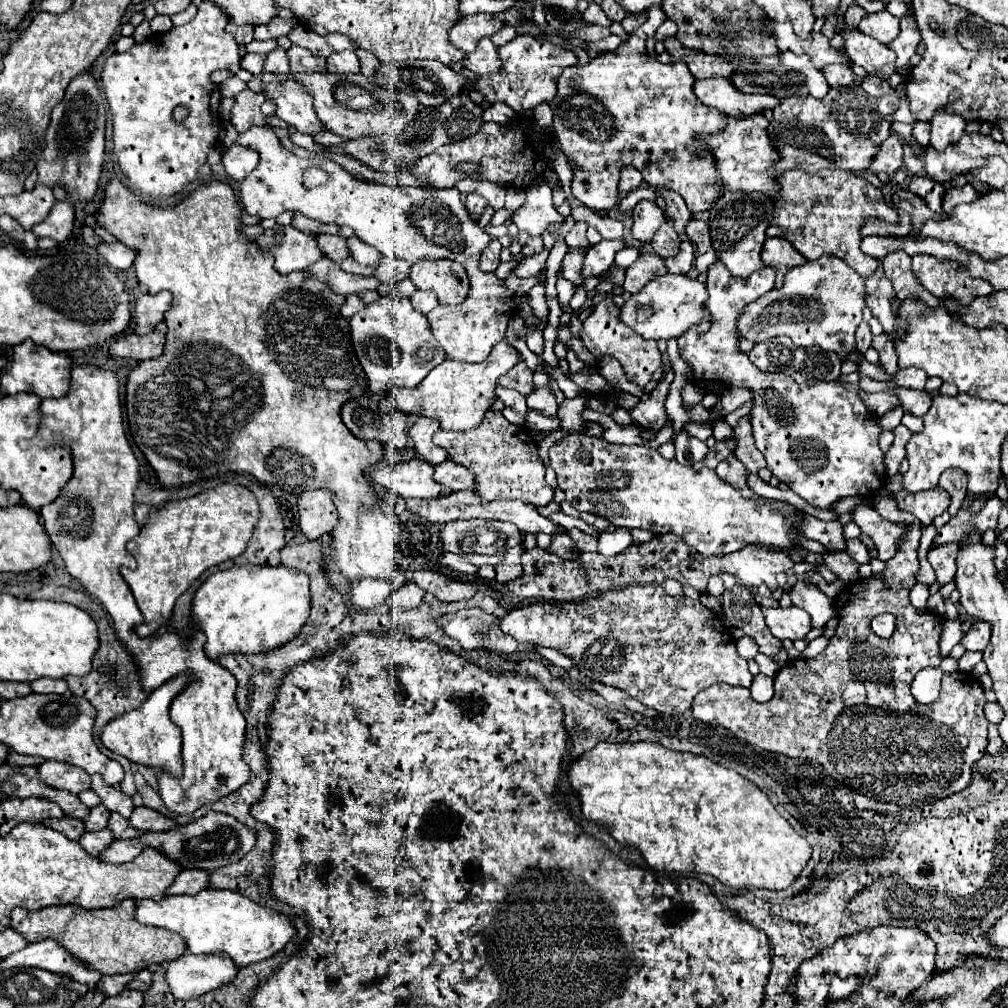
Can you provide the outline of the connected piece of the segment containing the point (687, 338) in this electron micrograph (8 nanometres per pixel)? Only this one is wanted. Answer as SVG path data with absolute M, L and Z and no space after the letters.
M714 261L708 269L708 299L704 303L704 309L710 313L710 329L706 333L698 333L698 325L688 329L680 337L680 355L692 369L692 376L697 381L708 381L704 385L706 393L722 395L730 387L744 387L752 393L752 409L748 413L754 441L758 451L766 459L766 467L772 471L774 477L778 477L782 483L792 485L796 481L802 481L802 499L818 509L828 509L836 499L858 495L858 497L870 497L878 489L882 489L884 483L884 453L878 447L880 437L880 425L870 413L864 403L858 397L858 385L842 383L842 381L818 381L818 385L798 385L796 381L790 381L782 373L762 373L758 367L748 361L748 355L740 351L740 335L736 331L738 319L744 313L744 307L764 293L772 291L774 287L774 269L764 267L760 271L754 271L748 279L736 279L730 277L728 269L722 265L722 261Z

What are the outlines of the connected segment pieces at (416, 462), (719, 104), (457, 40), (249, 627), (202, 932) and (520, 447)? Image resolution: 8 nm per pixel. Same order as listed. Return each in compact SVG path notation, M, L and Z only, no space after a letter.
M410 459L406 463L388 465L370 473L372 483L382 485L398 495L406 497L420 497L432 499L438 495L448 495L450 489L434 483L432 479L432 465L422 459Z
M704 79L694 83L694 95L706 105L730 117L748 117L772 109L778 99L770 95L744 95L734 89L730 79Z
M516 7L506 9L502 13L496 13L496 15L484 15L484 13L470 15L470 17L458 19L458 23L454 23L448 29L448 37L456 49L470 53L470 51L474 51L480 37L492 37L506 23L520 25L522 21L524 21L524 17L518 13Z
M232 567L230 571L218 571L210 575L196 591L192 599L192 631L204 631L206 635L206 657L218 659L220 655L254 655L282 647L286 641L294 639L310 613L310 589L308 577L300 571L278 567Z
M202 889L196 895L136 901L136 921L178 933L190 953L228 953L234 965L246 967L278 953L296 933L286 915L260 907L244 895L224 889Z
M486 411L482 423L472 431L438 431L432 439L438 447L446 449L450 461L474 473L476 495L484 501L520 499L540 507L550 503L554 497L552 487L548 487L544 481L546 465L538 457L530 431L506 421L502 411Z

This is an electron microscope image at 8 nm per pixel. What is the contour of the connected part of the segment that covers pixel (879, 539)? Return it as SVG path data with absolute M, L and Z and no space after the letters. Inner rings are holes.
M864 503L856 505L850 515L852 515L852 521L862 529L862 533L866 533L874 541L880 559L888 561L894 555L896 541L904 535L906 527L902 523L884 521L870 505L864 505Z

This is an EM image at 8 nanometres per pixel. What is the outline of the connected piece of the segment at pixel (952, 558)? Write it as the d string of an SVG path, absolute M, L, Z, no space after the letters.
M942 543L942 545L932 545L928 551L928 561L936 571L938 583L944 585L954 579L956 573L956 555L958 555L958 545L956 543Z

